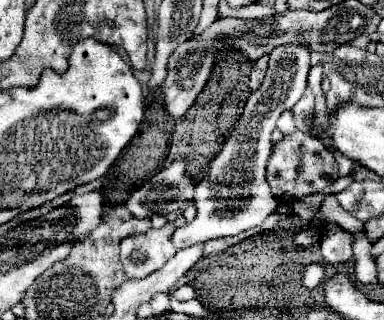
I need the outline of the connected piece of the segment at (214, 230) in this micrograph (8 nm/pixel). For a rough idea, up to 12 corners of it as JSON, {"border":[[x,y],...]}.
{"border":[[310,52],[270,54],[234,130],[194,188],[176,248],[262,224],[272,130],[302,98]]}

